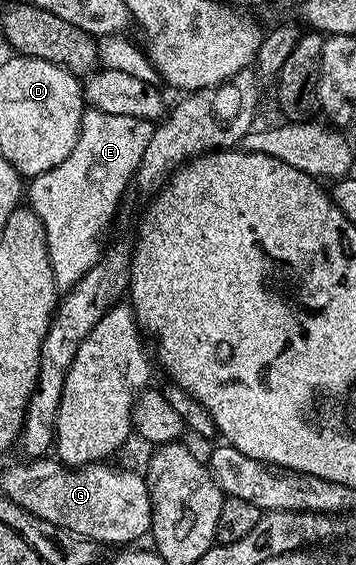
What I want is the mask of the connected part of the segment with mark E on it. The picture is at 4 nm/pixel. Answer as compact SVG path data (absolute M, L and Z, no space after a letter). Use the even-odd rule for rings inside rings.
M92 108L86 109L81 118L81 129L77 143L71 150L70 155L57 167L53 167L49 171L43 172L41 175L33 176L28 183L27 202L33 213L39 216L39 220L45 229L45 235L47 236L47 252L49 253L49 259L51 260L51 272L55 276L55 284L57 285L58 291L69 291L69 289L71 289L90 268L96 265L98 259L102 257L103 247L101 248L101 241L104 240L105 233L108 232L109 225L113 222L113 212L116 210L117 204L125 190L125 185L127 185L128 182L131 182L131 179L137 173L137 166L140 164L140 161L143 160L143 152L147 147L150 133L150 123L143 119L135 119L125 115L108 115L107 112L101 112Z

